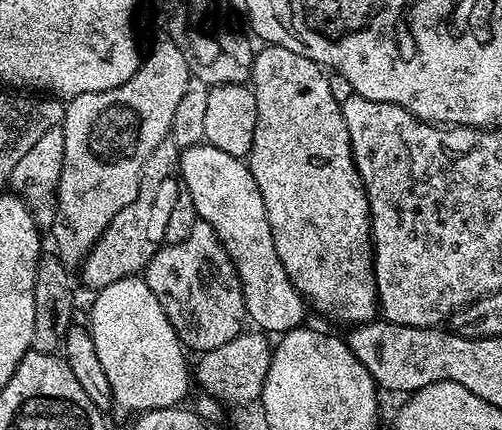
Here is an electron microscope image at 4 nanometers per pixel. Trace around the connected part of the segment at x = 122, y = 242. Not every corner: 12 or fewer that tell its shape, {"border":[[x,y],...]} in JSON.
{"border":[[170,137],[144,160],[136,200],[82,262],[97,292],[141,275],[154,255],[154,201],[178,169]]}

